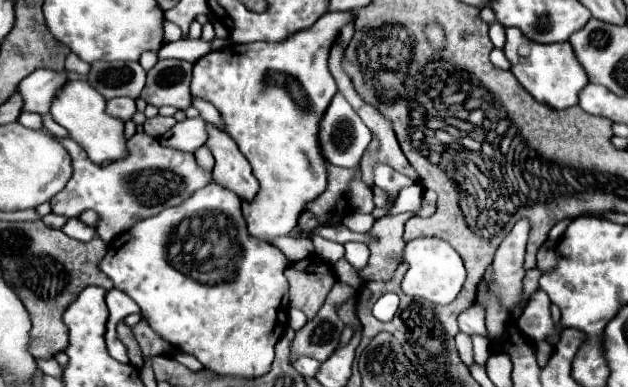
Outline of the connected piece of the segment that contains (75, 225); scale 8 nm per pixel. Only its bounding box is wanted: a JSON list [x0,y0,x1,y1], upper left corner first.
[61,218,95,242]

